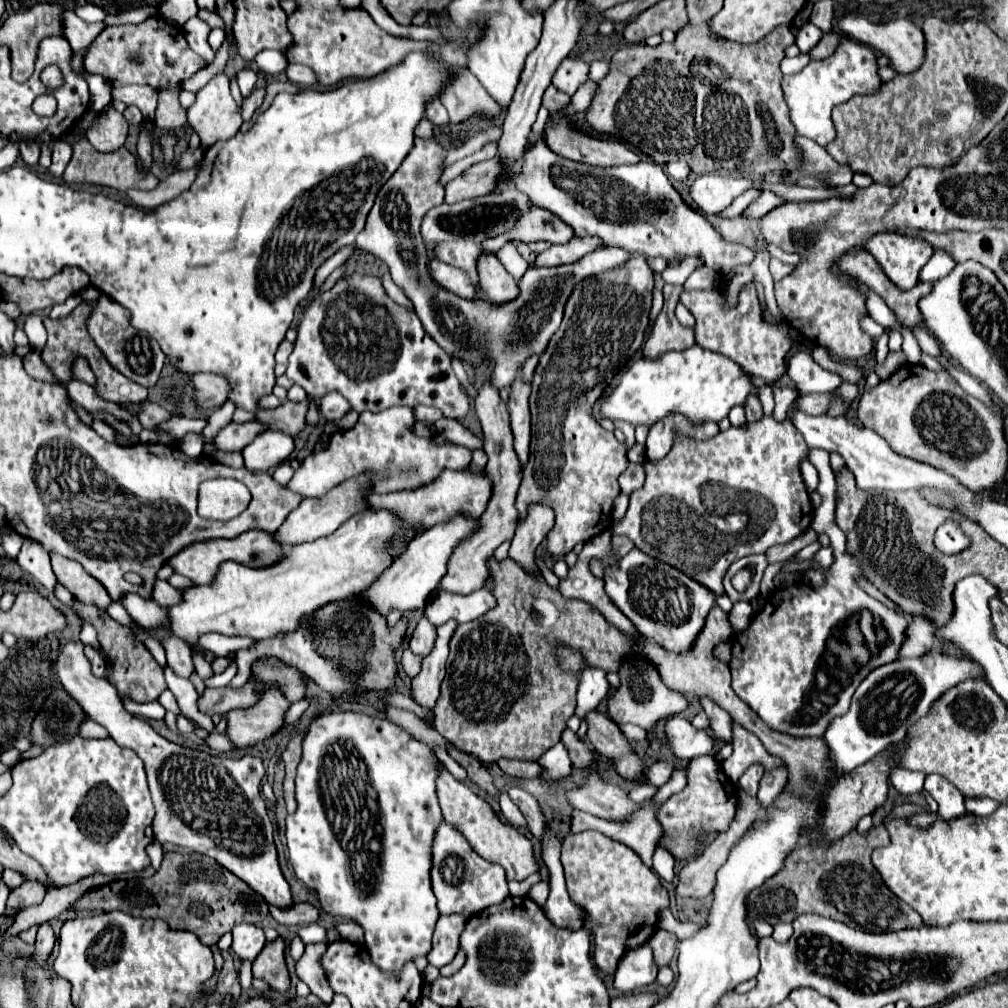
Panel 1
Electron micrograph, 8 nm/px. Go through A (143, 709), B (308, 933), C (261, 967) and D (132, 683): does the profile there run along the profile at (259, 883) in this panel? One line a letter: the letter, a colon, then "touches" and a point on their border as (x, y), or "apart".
A: touches (130, 711)
B: apart
C: apart
D: touches (113, 685)

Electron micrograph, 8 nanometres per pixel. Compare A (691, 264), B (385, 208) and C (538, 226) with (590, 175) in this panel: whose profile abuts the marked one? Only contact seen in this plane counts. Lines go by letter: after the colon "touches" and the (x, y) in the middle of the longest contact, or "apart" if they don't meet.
A: touches (698, 256)
B: touches (619, 246)
C: touches (556, 216)

